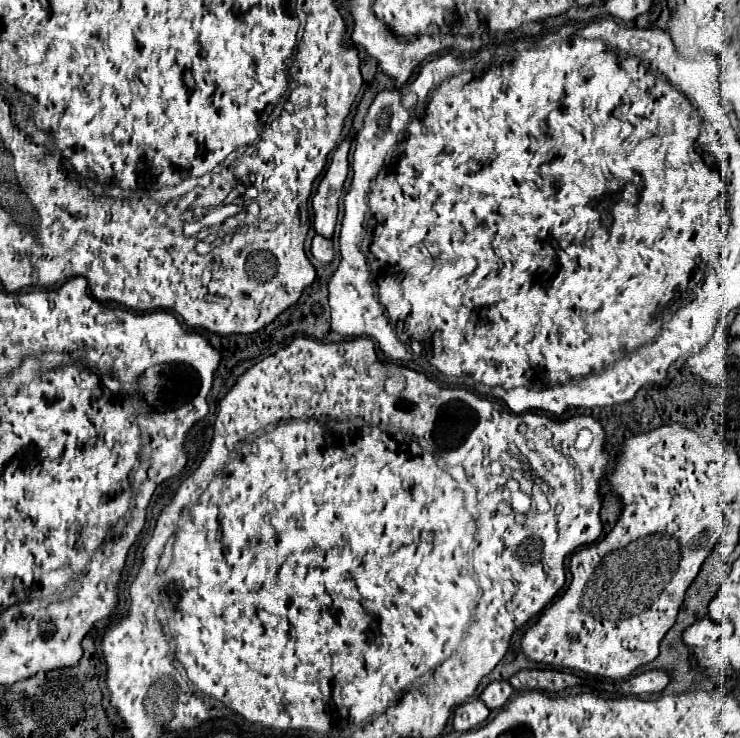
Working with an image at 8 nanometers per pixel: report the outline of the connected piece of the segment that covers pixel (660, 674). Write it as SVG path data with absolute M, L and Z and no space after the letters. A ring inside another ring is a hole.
M648 670L638 676L632 676L628 680L628 688L630 688L630 694L652 694L652 692L662 692L668 682L670 682L668 672Z

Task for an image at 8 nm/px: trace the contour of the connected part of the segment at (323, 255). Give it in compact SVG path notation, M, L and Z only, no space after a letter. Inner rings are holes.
M316 234L316 236L312 238L312 248L310 248L310 252L312 252L312 256L314 256L316 260L320 260L320 262L330 262L330 260L334 258L332 240Z

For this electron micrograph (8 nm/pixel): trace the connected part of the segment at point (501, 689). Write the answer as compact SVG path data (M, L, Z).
M502 680L502 682L492 682L484 688L484 692L480 694L480 700L490 708L490 710L496 710L496 708L502 708L510 696L514 694L514 688Z

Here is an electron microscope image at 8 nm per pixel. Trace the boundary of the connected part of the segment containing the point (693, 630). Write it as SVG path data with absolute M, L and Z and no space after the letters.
M702 618L684 630L684 642L692 648L702 648L720 638L720 624L710 618Z

